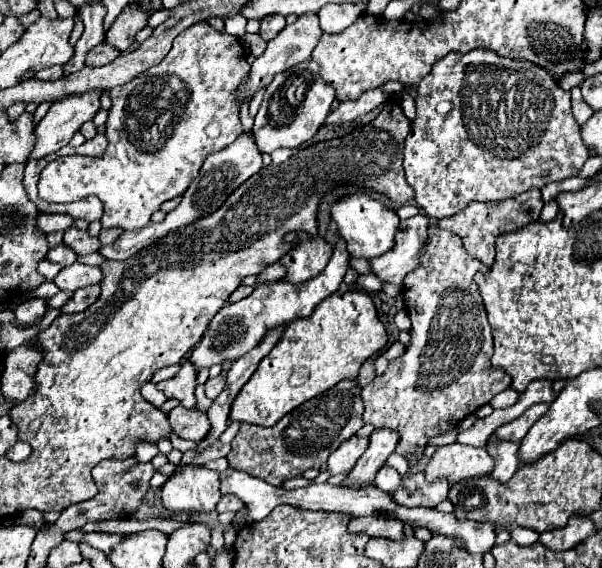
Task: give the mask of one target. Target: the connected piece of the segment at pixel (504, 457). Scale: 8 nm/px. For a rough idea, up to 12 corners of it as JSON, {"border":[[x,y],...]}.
{"border":[[494,442],[494,480],[504,484],[520,466],[516,442]]}

